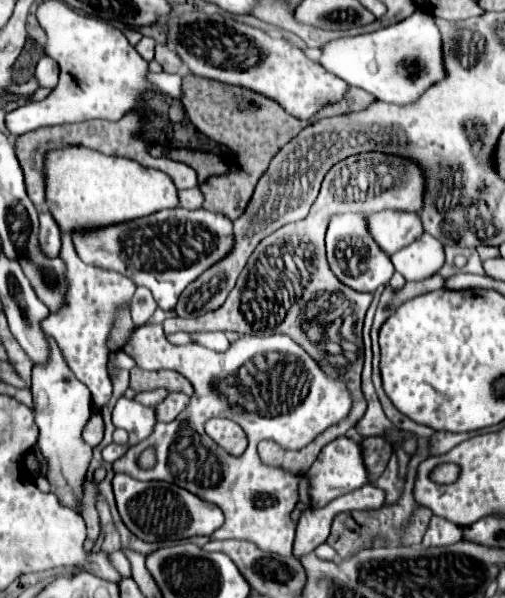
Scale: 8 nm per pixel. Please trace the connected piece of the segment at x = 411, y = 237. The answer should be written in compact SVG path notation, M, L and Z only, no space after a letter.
M385 209L369 215L369 231L381 249L393 255L395 251L417 241L417 237L423 235L423 225L417 213Z

